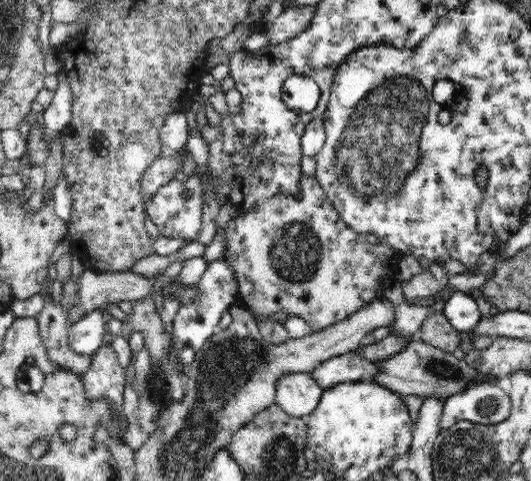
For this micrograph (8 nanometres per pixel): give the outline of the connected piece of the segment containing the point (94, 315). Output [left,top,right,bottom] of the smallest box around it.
[68,310,109,355]

